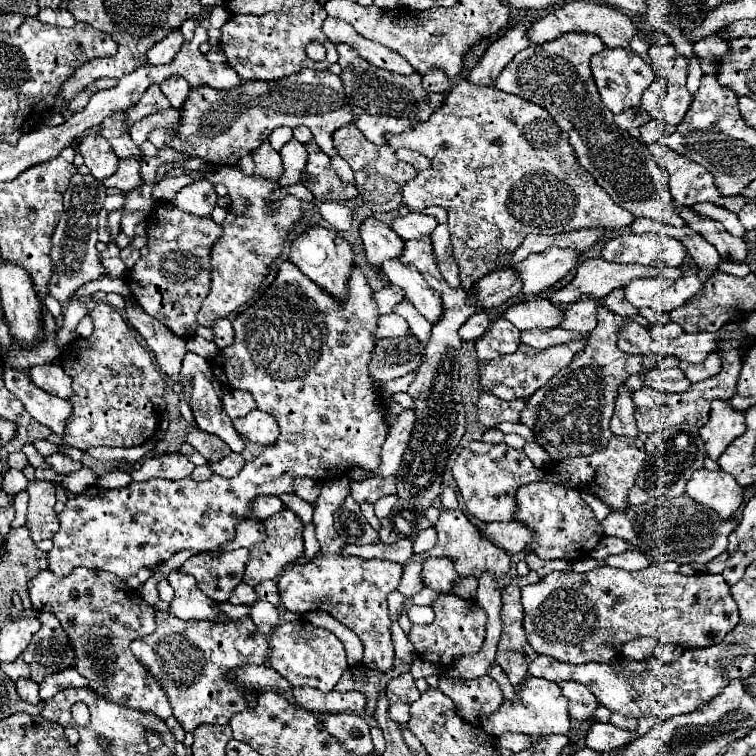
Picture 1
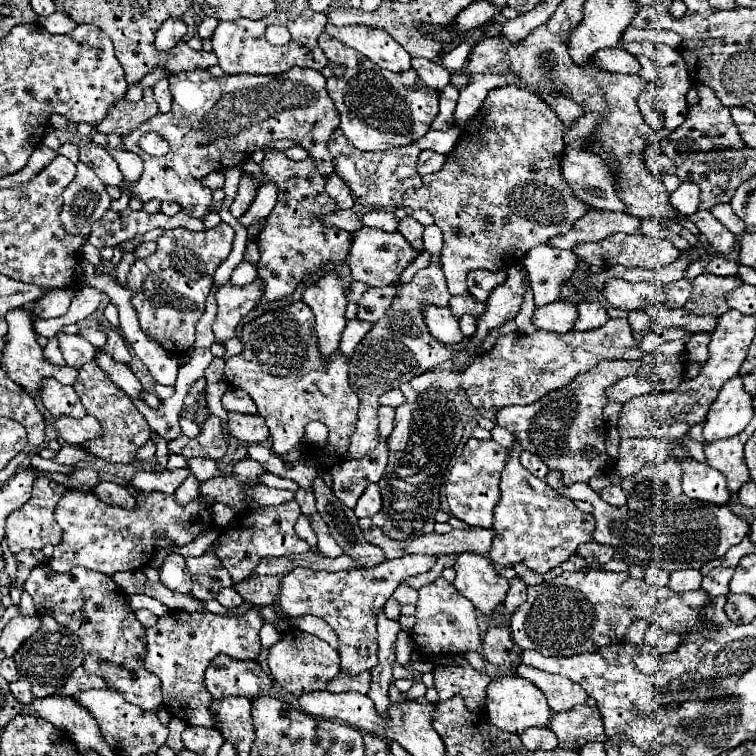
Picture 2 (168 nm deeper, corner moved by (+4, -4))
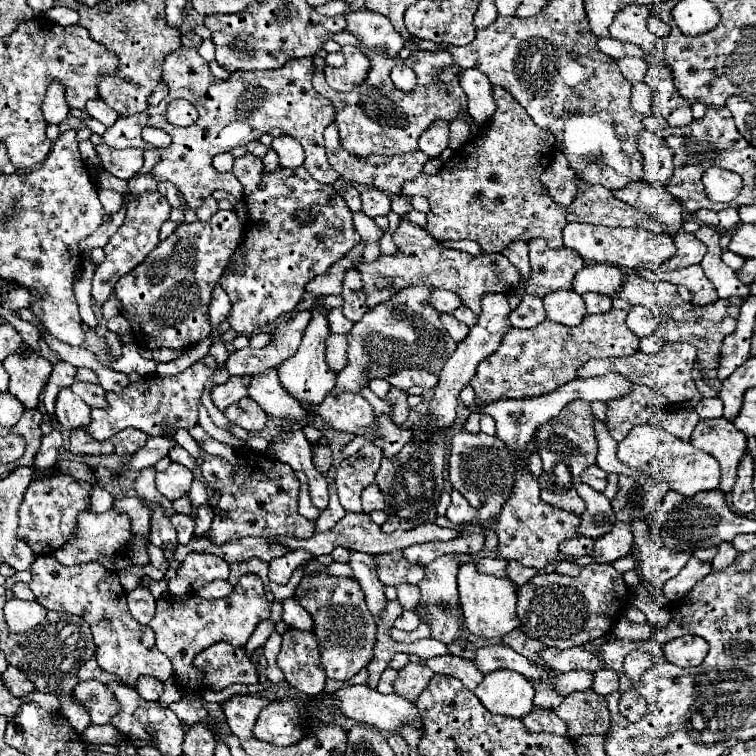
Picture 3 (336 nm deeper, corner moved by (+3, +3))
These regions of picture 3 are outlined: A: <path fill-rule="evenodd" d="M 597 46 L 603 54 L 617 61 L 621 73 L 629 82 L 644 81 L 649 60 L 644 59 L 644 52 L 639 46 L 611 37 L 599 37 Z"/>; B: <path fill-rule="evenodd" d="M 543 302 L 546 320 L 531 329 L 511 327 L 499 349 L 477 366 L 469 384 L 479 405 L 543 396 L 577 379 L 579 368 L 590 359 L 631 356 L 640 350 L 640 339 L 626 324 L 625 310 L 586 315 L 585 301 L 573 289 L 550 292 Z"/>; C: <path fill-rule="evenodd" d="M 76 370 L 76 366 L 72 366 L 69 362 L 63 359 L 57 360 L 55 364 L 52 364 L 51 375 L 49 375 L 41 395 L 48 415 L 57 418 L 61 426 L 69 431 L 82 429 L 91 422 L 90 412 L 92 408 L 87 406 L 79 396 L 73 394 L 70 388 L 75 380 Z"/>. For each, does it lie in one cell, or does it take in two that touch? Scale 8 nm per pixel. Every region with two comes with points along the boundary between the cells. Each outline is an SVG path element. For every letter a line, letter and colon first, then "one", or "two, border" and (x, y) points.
A: two, border (643, 57), (626, 56), (615, 60)
B: two, border (586, 315), (577, 325), (572, 326), (546, 319)
C: two, border (69, 387), (63, 387), (57, 393), (53, 405), (53, 416)

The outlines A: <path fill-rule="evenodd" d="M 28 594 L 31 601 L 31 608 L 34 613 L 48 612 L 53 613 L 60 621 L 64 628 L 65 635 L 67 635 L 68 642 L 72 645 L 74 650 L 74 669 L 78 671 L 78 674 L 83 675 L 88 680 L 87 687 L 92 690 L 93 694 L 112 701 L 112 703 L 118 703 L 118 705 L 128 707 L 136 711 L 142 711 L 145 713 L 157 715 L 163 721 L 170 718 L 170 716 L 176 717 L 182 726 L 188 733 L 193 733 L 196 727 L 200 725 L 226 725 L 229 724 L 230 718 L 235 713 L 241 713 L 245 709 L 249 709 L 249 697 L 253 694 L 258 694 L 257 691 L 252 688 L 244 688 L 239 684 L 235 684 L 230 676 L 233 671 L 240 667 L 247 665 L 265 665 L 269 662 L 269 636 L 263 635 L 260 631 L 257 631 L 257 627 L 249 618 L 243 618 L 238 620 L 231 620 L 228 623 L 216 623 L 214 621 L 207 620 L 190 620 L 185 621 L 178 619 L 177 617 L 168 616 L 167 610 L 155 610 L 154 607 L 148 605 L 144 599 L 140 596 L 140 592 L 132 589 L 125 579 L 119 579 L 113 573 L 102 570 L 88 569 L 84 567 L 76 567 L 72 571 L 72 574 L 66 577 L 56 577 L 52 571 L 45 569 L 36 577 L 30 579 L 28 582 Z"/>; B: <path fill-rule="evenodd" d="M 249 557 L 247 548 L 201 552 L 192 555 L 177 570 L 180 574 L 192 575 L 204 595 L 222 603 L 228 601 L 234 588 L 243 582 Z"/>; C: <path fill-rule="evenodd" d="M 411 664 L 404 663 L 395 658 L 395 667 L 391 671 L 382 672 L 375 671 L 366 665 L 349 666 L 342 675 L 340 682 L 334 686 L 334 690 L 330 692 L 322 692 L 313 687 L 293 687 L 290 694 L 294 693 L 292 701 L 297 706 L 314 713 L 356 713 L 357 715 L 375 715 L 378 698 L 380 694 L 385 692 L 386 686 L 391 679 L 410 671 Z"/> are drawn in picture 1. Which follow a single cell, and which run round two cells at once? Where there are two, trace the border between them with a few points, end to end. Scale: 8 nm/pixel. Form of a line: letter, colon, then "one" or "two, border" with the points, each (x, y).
A: two, border (157, 611), (154, 629), (136, 638), (129, 648), (158, 683), (173, 715)
B: one
C: two, border (334, 690), (359, 691), (365, 698), (365, 713)

